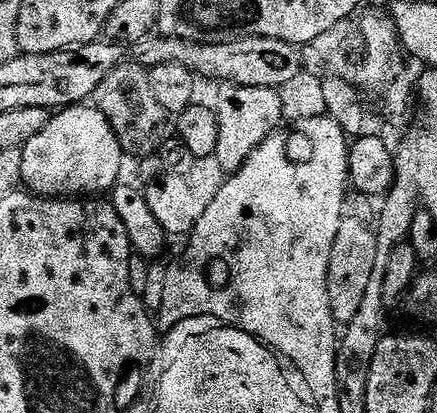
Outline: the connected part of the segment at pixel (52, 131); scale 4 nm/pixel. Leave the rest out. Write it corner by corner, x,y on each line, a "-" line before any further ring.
74,106
60,109
50,119
47,127
39,134
35,134
35,138
31,138
31,142
27,142
25,148
20,149
23,158
22,181
30,193
42,198
93,198
101,194
97,192
109,194
117,187
122,179
123,147
121,139
100,107
89,107

